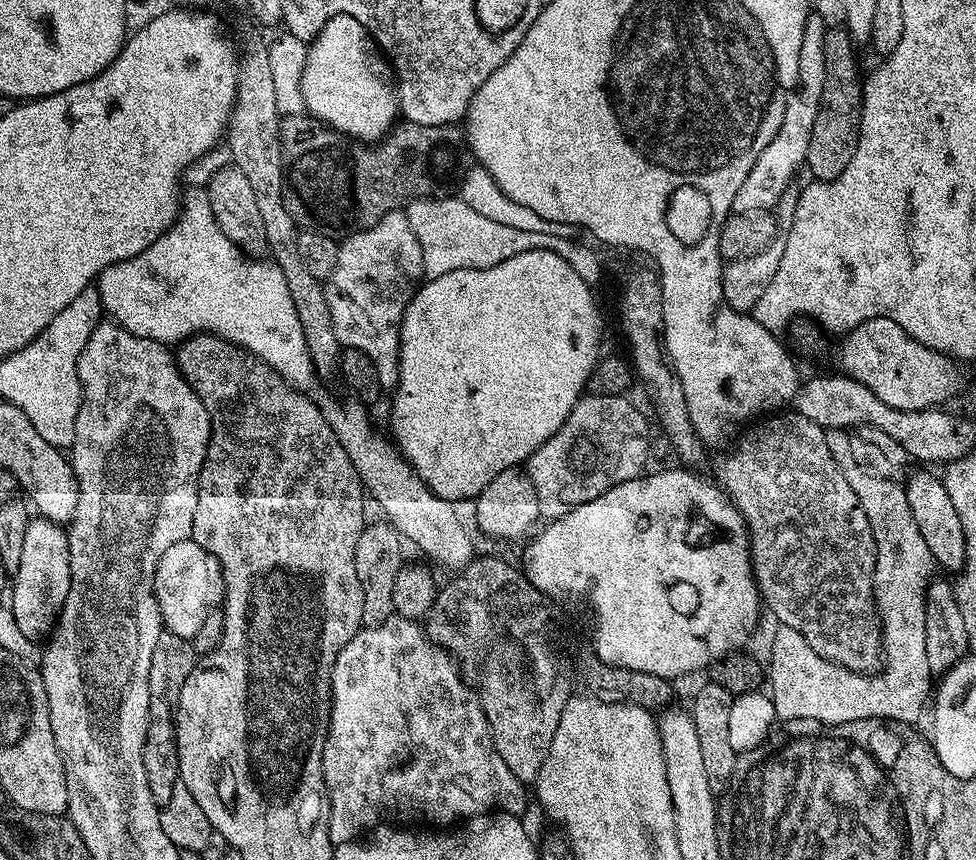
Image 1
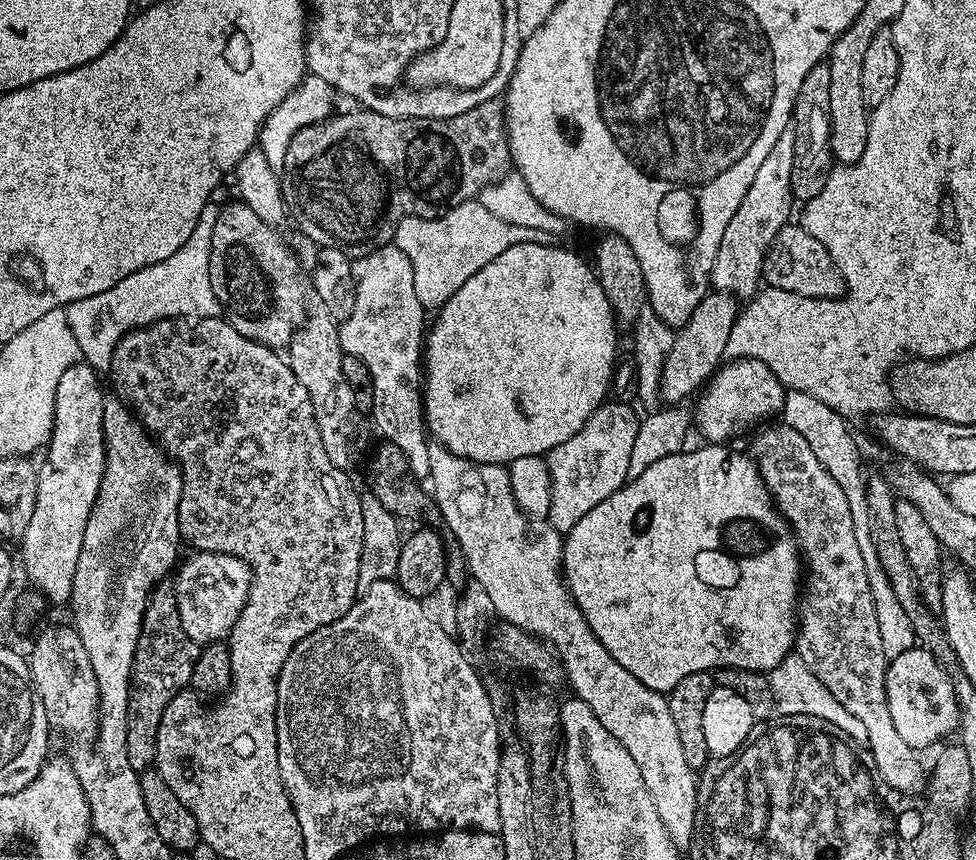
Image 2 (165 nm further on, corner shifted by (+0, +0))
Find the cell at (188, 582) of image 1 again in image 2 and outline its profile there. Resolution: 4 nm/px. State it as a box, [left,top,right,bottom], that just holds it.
[174,550,252,644]

